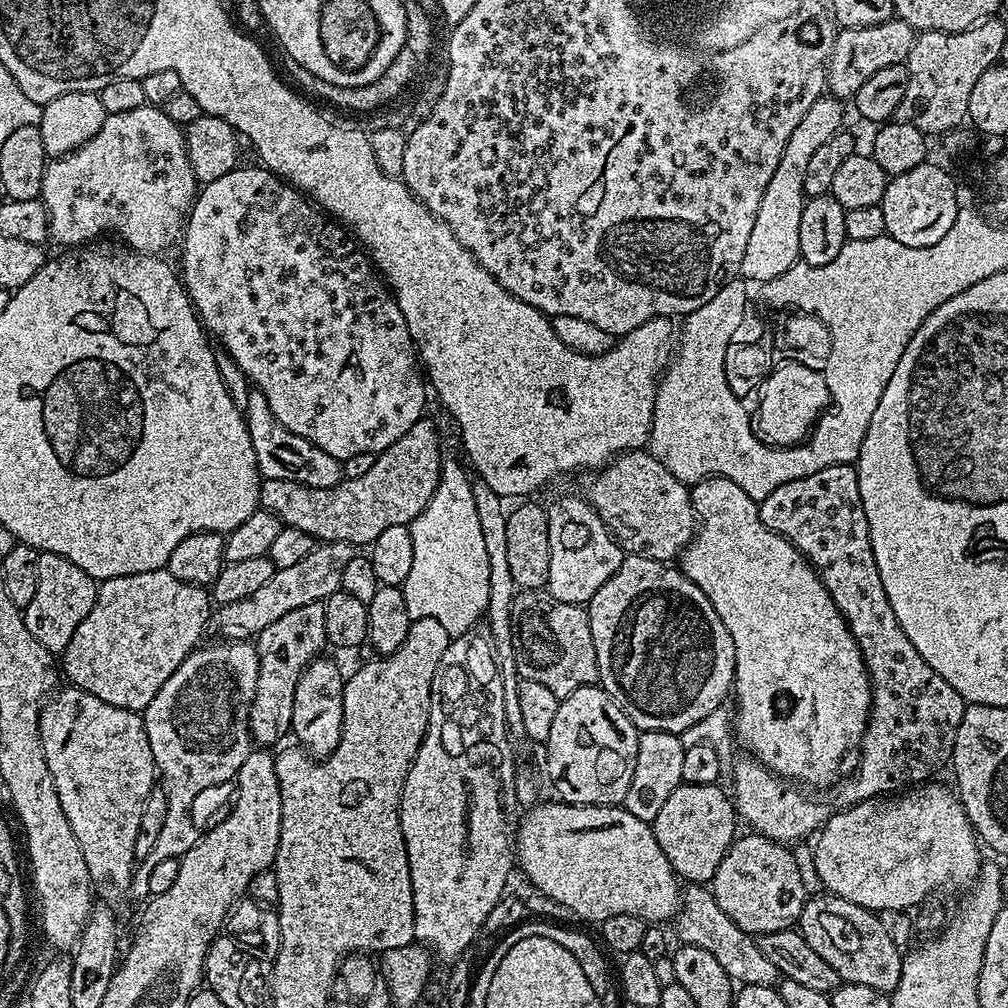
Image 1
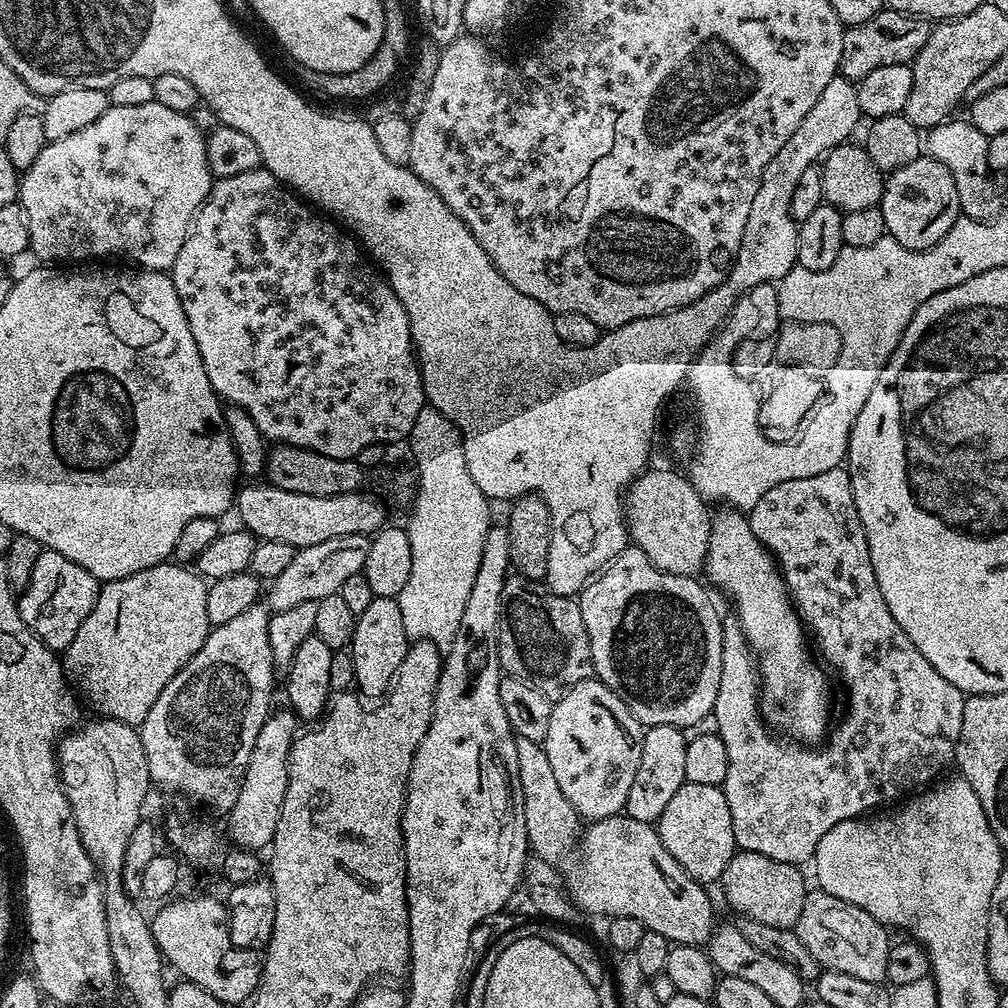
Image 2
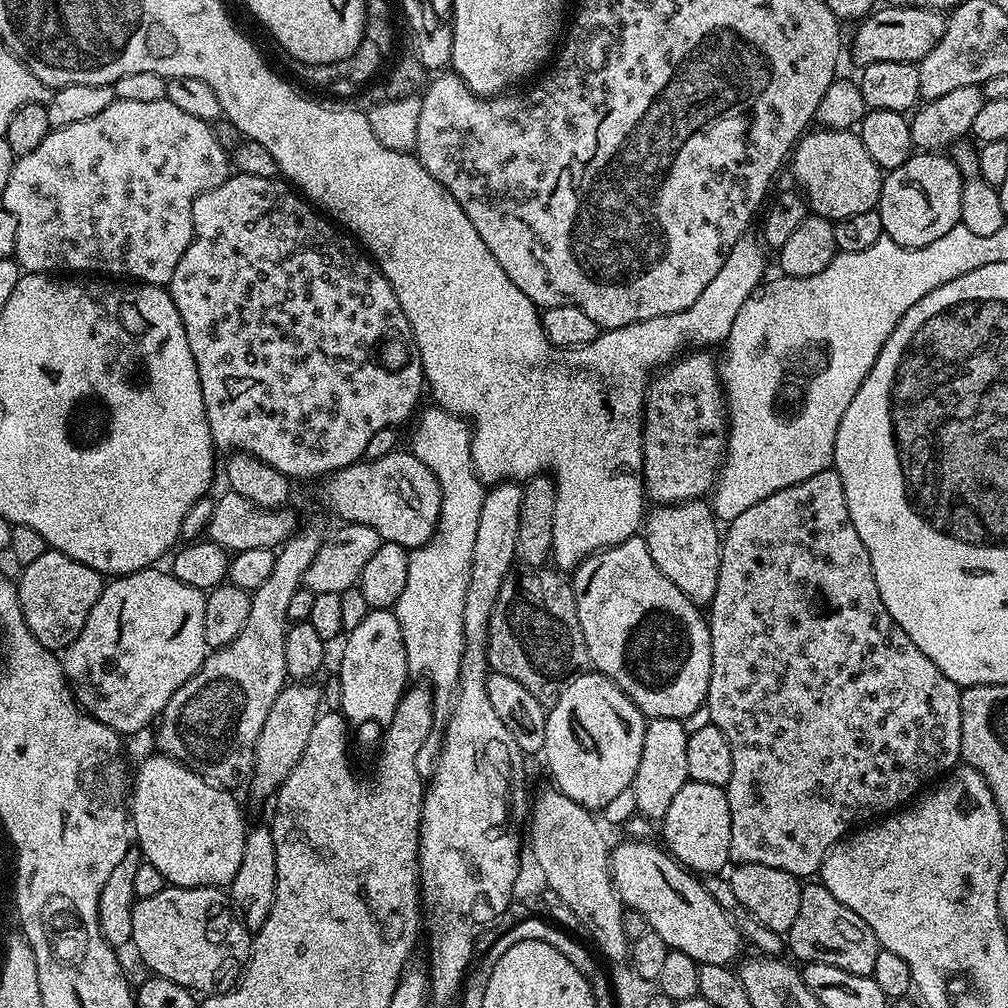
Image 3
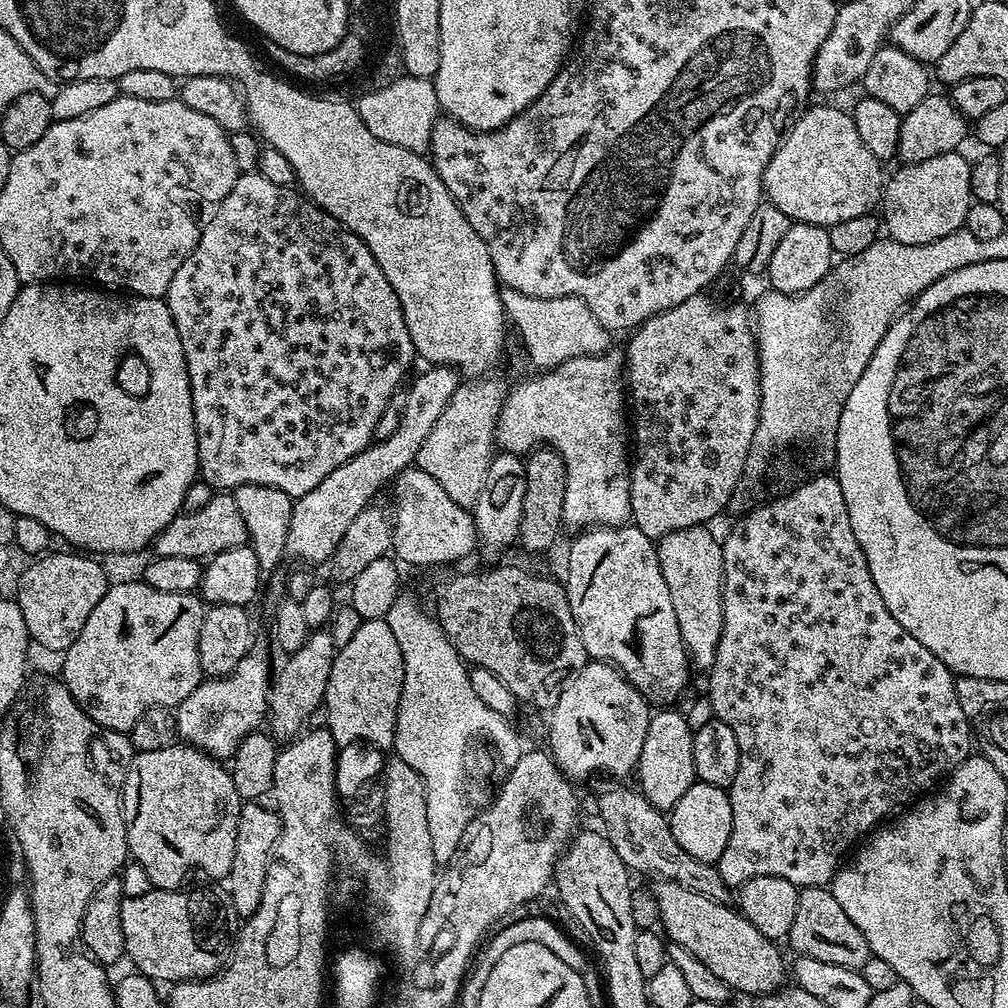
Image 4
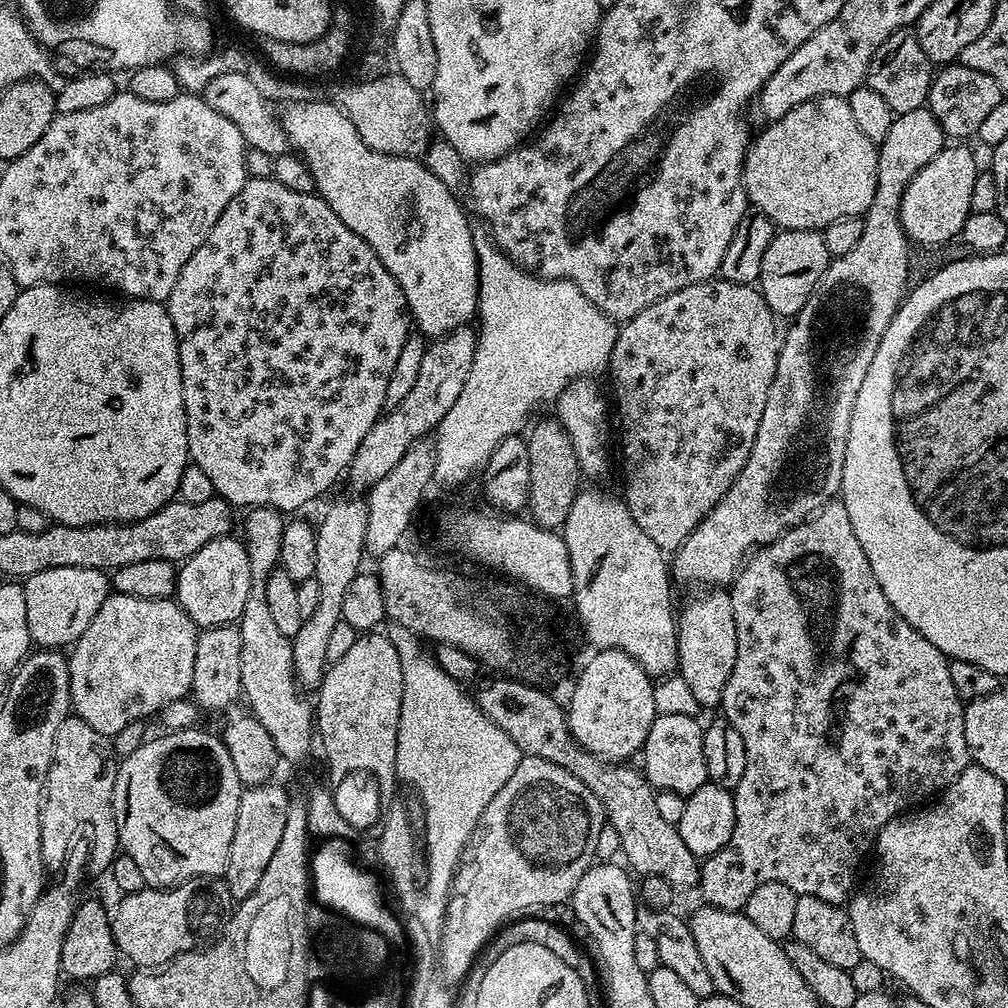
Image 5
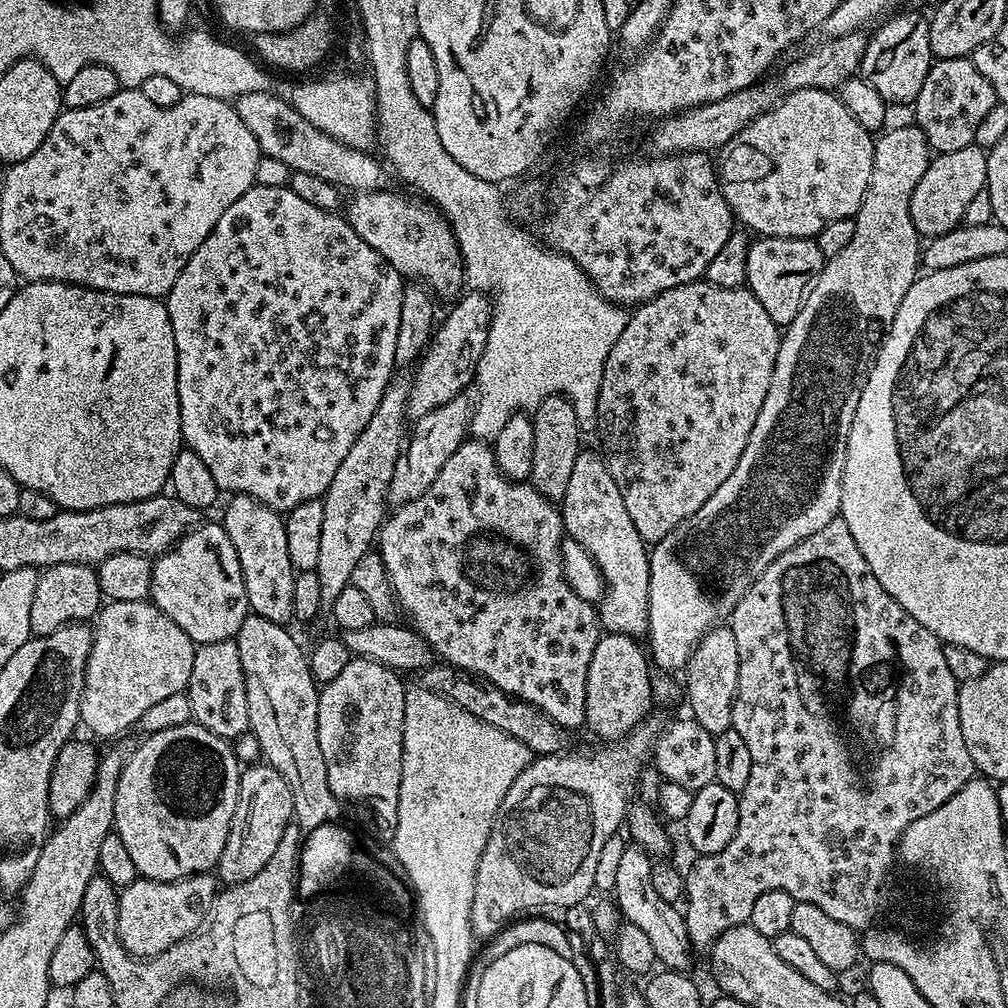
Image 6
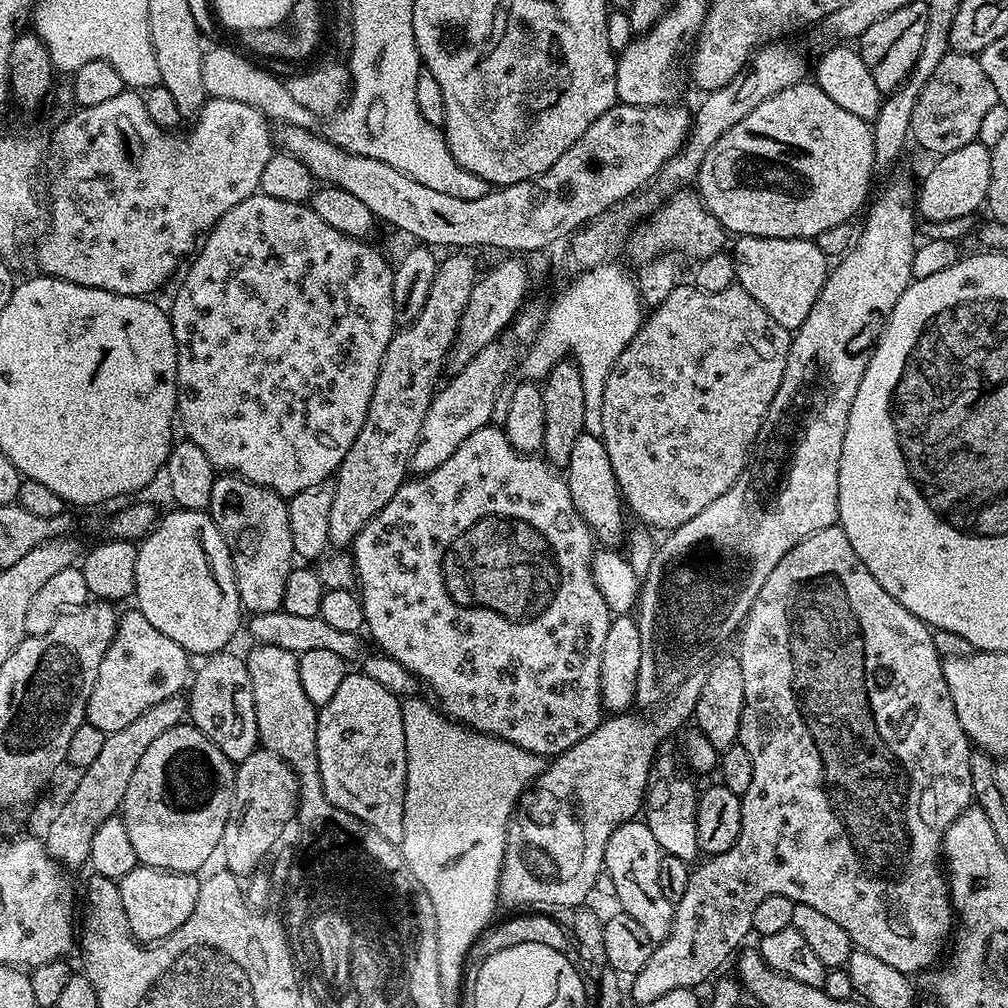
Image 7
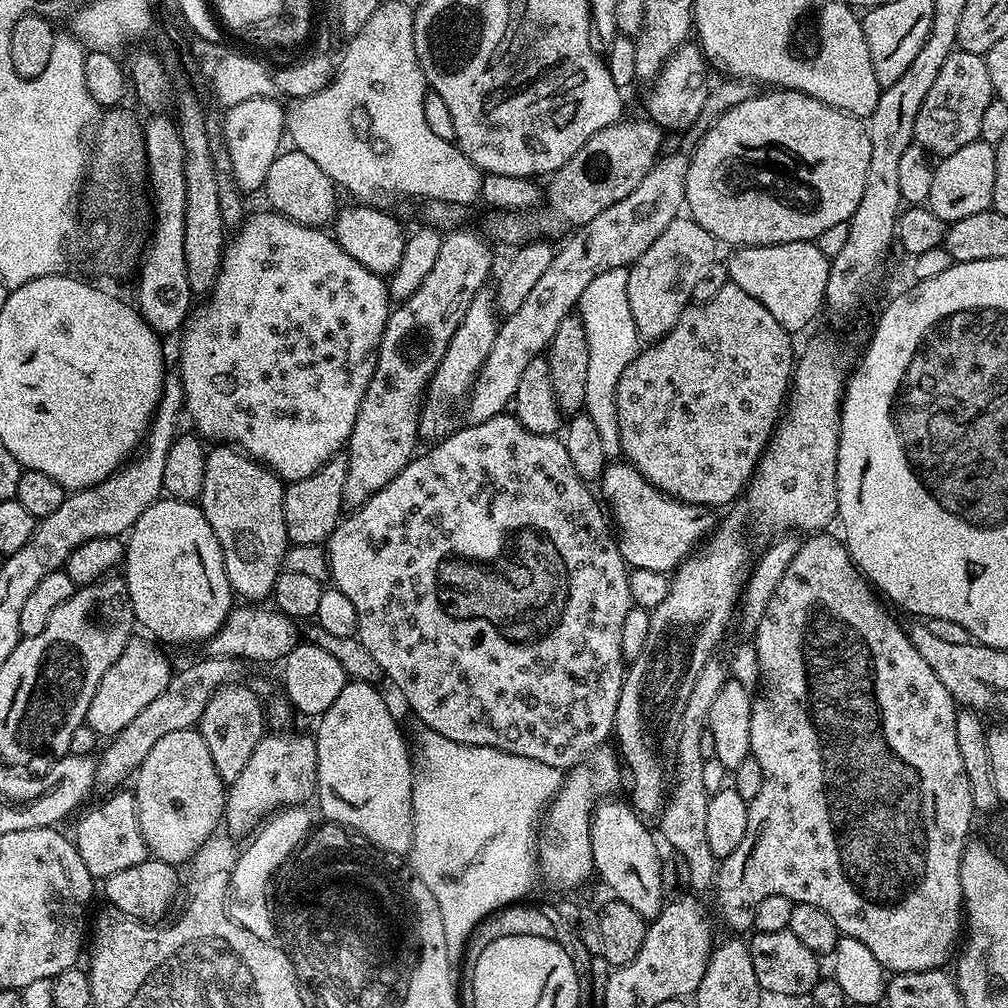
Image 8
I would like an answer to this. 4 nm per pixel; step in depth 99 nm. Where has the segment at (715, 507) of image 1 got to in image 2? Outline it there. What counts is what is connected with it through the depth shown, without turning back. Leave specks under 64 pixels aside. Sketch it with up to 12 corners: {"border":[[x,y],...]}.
{"border":[[743,511],[712,518],[707,583],[758,661],[760,715],[808,746],[829,673]]}

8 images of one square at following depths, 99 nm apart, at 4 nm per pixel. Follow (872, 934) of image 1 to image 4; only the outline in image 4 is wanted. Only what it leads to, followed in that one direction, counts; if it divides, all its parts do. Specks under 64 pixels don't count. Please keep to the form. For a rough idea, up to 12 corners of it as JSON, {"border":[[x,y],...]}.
{"border":[[827,887],[800,889],[793,953],[858,970],[870,955]]}

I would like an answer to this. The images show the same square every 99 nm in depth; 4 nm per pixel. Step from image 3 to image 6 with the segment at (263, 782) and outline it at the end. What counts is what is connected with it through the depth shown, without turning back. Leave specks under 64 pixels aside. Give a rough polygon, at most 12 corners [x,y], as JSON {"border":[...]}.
{"border":[[393,378],[323,494],[322,609],[377,543],[406,443]]}

